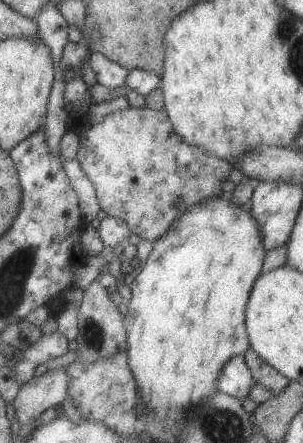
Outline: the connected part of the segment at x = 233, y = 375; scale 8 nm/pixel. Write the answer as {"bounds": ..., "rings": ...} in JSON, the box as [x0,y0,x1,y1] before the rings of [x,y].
{"bounds":[216,355,256,401],"rings":[[[236,355],[224,365],[222,373],[216,377],[216,389],[222,394],[243,401],[248,397],[250,388],[256,384],[246,365],[243,355]]]}

